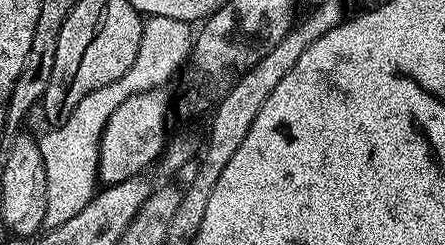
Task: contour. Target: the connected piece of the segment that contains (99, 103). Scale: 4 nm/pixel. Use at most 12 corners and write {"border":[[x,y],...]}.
{"border":[[149,17],[133,67],[38,138],[47,229],[95,198],[109,115],[188,64],[193,29]]}

